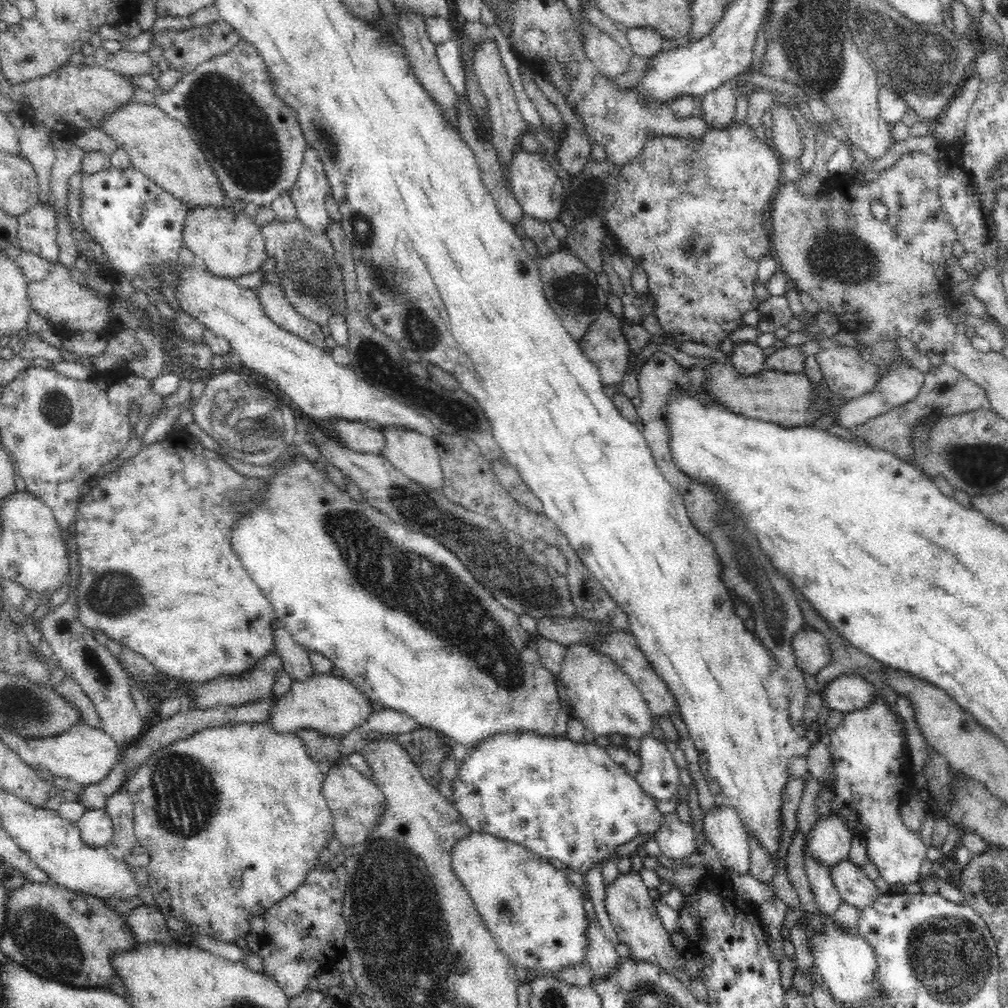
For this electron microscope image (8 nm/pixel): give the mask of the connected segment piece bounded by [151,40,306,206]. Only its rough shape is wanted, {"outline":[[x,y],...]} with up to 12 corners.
{"outline":[[240,40],[157,108],[185,124],[230,200],[292,190],[306,143]]}

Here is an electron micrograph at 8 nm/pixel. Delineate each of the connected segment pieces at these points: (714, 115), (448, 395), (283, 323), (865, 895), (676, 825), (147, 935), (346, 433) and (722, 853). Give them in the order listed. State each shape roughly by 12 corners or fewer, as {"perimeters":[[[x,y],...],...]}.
{"perimeters":[[[732,80],[702,97],[702,118],[715,128],[735,122]],[[340,222],[326,234],[344,272],[349,367],[440,432],[504,458],[484,409],[460,388],[409,371],[360,300]],[[278,285],[254,290],[274,324],[326,348],[327,330],[303,318]],[[849,858],[832,866],[841,901],[872,906],[881,895],[863,867]],[[666,814],[654,839],[673,861],[697,848],[694,827]],[[141,905],[127,921],[138,942],[178,942],[158,906]],[[332,419],[342,443],[354,451],[380,455],[386,446],[381,429],[360,421]],[[712,806],[702,830],[725,866],[748,876],[747,832],[733,808]]]}

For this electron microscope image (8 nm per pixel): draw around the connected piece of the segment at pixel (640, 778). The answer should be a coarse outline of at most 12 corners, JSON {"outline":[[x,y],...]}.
{"outline":[[642,736],[638,784],[655,800],[674,799],[681,780],[662,741]]}

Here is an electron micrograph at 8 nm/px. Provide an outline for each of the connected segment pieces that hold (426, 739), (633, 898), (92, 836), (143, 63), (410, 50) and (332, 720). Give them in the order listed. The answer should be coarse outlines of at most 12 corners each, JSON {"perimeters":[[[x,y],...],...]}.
{"perimeters":[[[420,726],[390,735],[430,787],[442,778],[440,764],[452,754],[439,732]],[[639,873],[606,886],[606,912],[630,957],[684,987],[686,951],[670,941]],[[88,809],[75,825],[91,847],[112,842],[114,823],[105,809]],[[95,49],[96,65],[126,78],[157,69],[149,52]],[[425,18],[398,23],[418,83],[458,130],[459,95],[440,67]],[[314,674],[272,695],[278,732],[344,736],[373,714],[348,679]]]}

